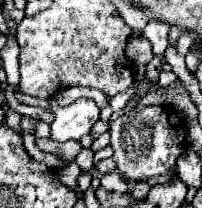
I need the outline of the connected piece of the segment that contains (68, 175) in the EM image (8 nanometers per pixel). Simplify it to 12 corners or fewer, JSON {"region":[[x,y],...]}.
{"region":[[75,163],[65,165],[55,175],[67,187],[75,189],[77,173],[81,173]]}

